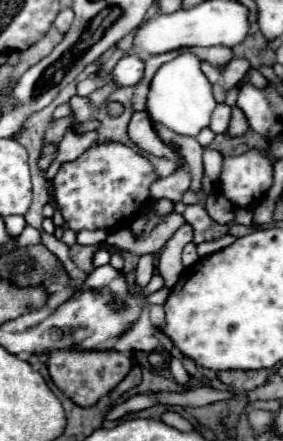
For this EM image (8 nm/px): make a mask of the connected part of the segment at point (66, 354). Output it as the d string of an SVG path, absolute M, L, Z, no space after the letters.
M65 349L49 353L49 375L53 383L79 407L91 407L105 397L115 385L119 385L131 371L131 357L117 351L81 351Z

